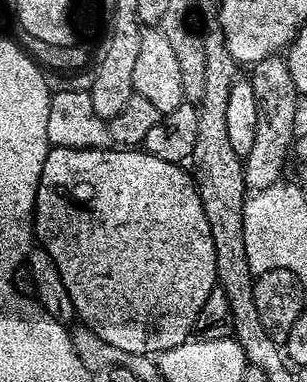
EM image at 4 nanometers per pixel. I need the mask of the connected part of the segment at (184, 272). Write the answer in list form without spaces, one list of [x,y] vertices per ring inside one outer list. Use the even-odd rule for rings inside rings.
[[[51,147],[46,156],[46,164],[42,164],[42,176],[38,184],[34,238],[42,249],[50,252],[50,260],[58,264],[62,284],[66,284],[66,292],[70,292],[70,300],[76,309],[76,318],[83,325],[98,332],[102,340],[114,344],[114,348],[122,348],[122,352],[138,352],[155,356],[164,350],[178,348],[178,344],[189,341],[193,337],[196,321],[210,292],[218,286],[214,260],[214,236],[210,236],[210,223],[206,221],[206,212],[202,209],[202,200],[198,196],[198,188],[191,173],[183,165],[158,160],[158,156],[150,156],[143,148],[95,150],[94,148]]]

